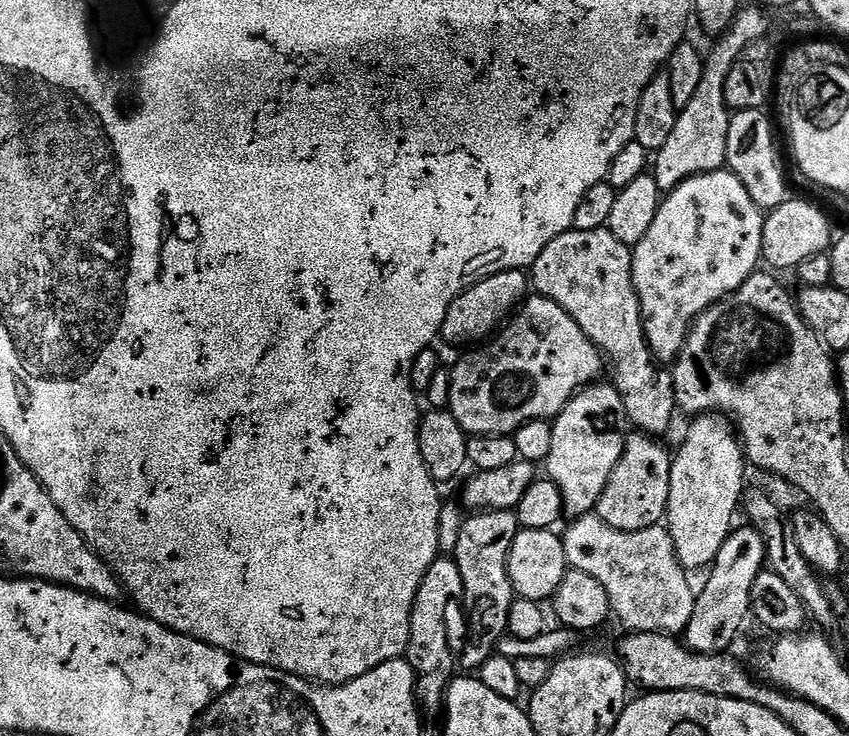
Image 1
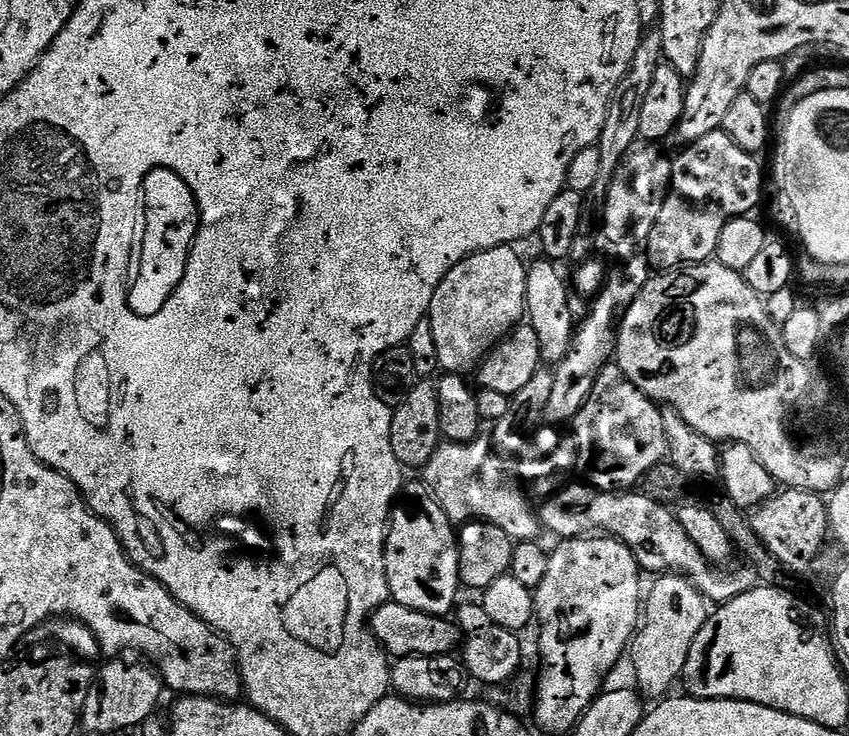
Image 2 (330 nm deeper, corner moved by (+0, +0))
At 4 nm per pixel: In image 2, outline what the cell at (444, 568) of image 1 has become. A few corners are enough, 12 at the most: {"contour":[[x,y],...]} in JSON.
{"contour":[[435,496],[391,514],[385,570],[395,603],[457,607],[460,546]]}

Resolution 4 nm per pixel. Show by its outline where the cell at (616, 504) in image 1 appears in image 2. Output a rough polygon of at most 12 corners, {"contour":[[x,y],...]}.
{"contour":[[609,366],[576,431],[578,472],[632,490],[668,456],[655,400]]}

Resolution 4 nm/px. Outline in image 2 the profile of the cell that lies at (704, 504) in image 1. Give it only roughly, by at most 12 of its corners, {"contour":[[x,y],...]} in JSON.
{"contour":[[686,576],[647,593],[630,645],[639,691],[683,677],[710,604]]}

